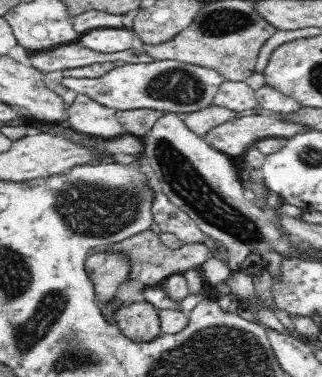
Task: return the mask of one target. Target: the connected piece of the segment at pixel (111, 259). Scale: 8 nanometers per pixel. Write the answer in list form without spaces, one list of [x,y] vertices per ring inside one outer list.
[[[91,252],[86,257],[83,268],[93,283],[94,295],[100,305],[114,298],[119,284],[128,278],[128,260],[122,254]]]

